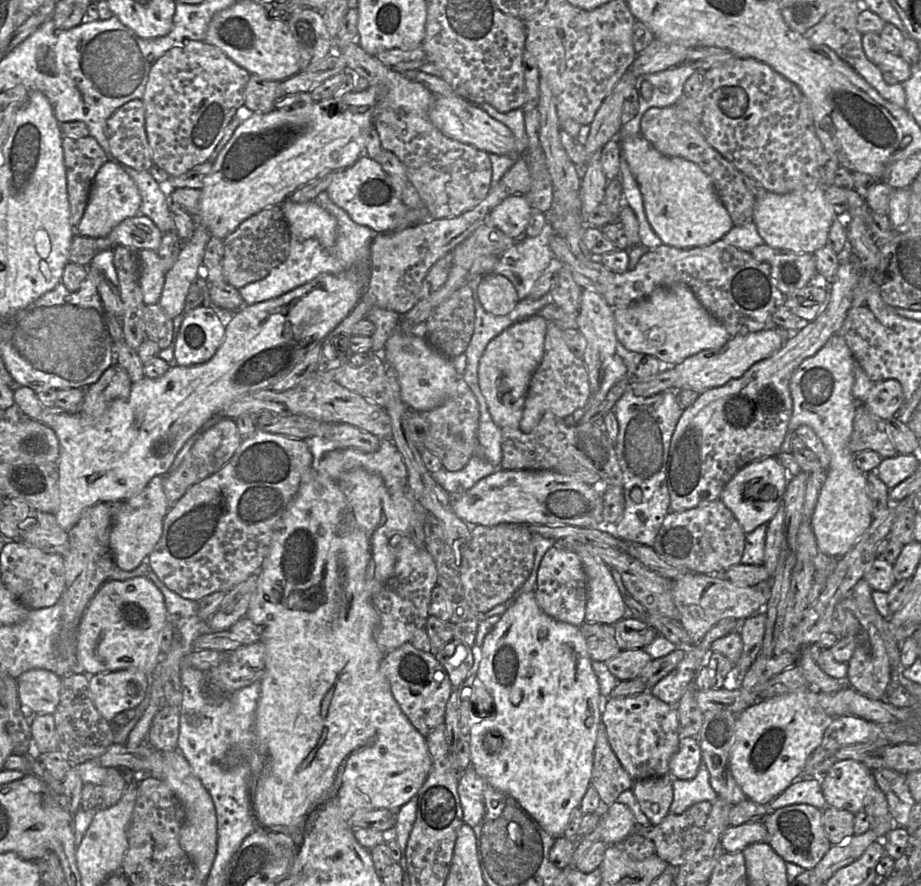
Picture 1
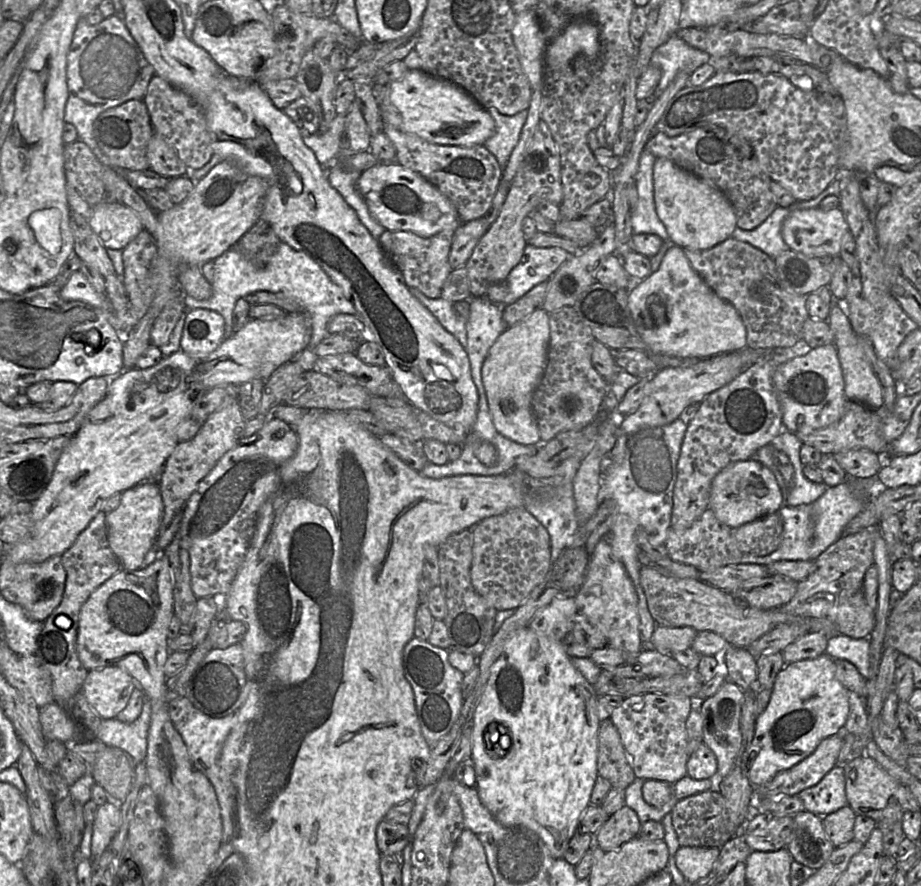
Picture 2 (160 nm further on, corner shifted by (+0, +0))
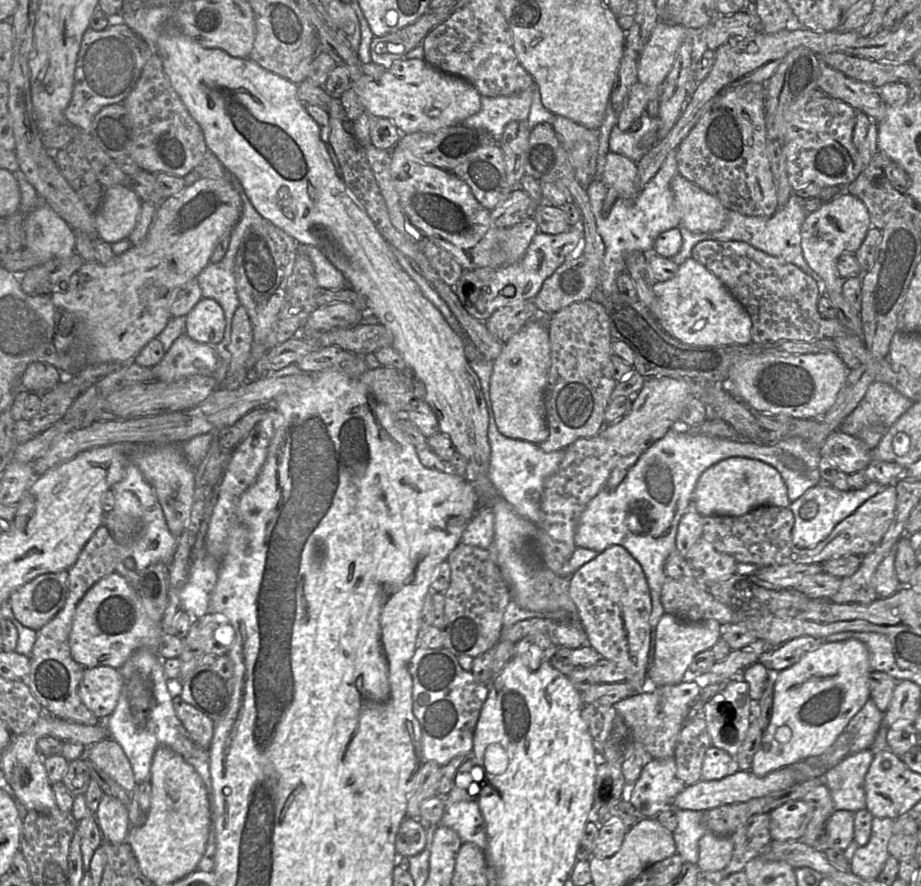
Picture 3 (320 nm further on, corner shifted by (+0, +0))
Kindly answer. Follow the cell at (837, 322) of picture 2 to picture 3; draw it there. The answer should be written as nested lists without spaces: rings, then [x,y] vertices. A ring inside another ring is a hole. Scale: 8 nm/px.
[[[847,189],[819,210],[808,213],[801,229],[802,252],[810,268],[824,281],[826,293],[842,293],[843,279],[838,274],[837,261],[843,254],[854,254],[871,227],[865,204]]]

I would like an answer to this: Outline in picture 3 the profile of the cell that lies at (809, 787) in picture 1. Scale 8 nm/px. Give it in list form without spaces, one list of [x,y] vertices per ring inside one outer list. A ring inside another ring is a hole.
[[[870,748],[849,754],[825,772],[823,783],[830,790],[834,811],[866,809],[865,776],[874,754]]]

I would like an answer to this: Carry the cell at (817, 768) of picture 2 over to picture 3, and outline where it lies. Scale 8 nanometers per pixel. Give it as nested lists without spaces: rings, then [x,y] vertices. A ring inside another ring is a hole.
[[[782,767],[765,776],[756,776],[751,771],[737,771],[720,780],[700,780],[693,785],[686,786],[674,800],[674,807],[686,810],[710,810],[722,805],[743,803],[753,798],[766,796],[770,793],[787,789],[795,784],[797,774],[790,767]]]

